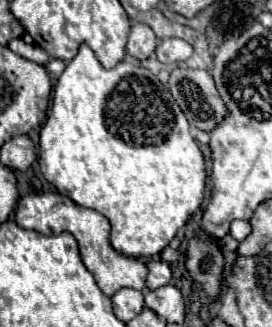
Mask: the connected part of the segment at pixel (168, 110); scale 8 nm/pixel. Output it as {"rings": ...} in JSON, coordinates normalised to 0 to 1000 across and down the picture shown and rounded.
{"rings":[[[301,138],[287,150],[287,168],[243,199],[235,223],[213,235],[213,254],[199,266],[191,333],[184,333],[184,346],[169,358],[169,376],[162,376],[162,388],[143,407],[143,456],[140,498],[162,547],[176,560],[191,560],[213,578],[213,590],[257,602],[272,621],[375,651],[412,688],[404,749],[434,774],[456,774],[456,780],[478,780],[478,786],[566,786],[566,780],[588,780],[588,768],[654,713],[654,700],[691,688],[691,676],[713,664],[713,651],[743,633],[743,615],[750,615],[750,596],[757,596],[757,492],[750,492],[750,474],[743,474],[721,425],[699,413],[699,382],[684,370],[684,352],[669,346],[654,315],[640,315],[640,297],[625,291],[618,266],[551,211],[537,211],[522,199],[485,199],[485,193],[441,187],[412,211],[375,205],[360,193],[360,180],[353,180],[346,156],[324,138]]]}

